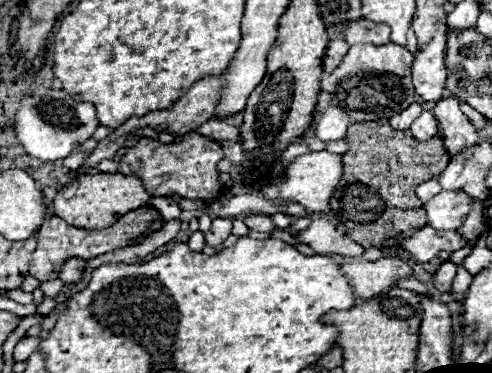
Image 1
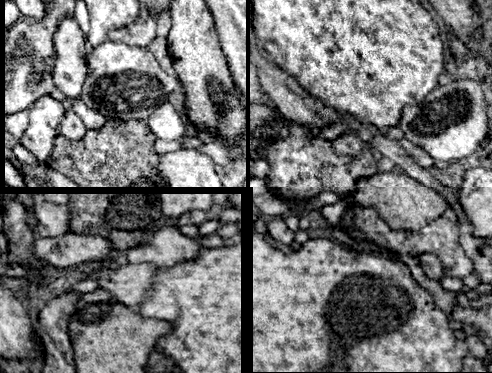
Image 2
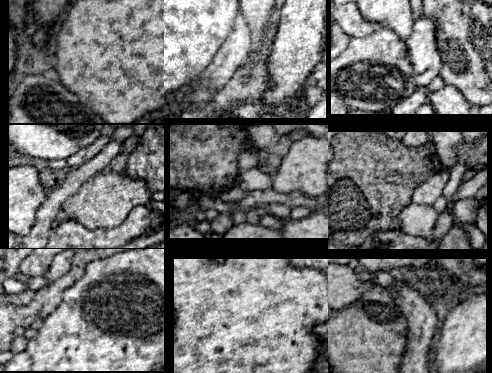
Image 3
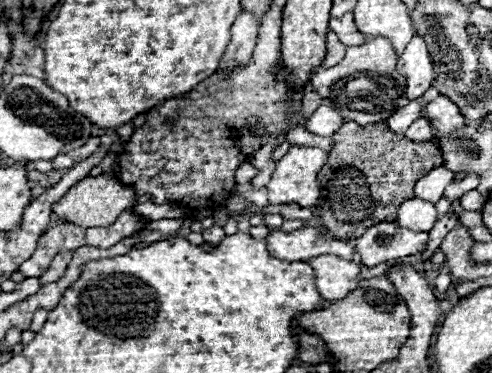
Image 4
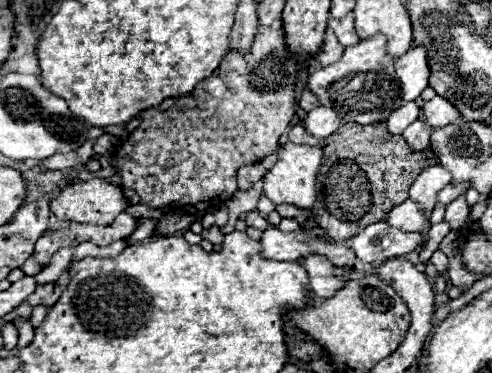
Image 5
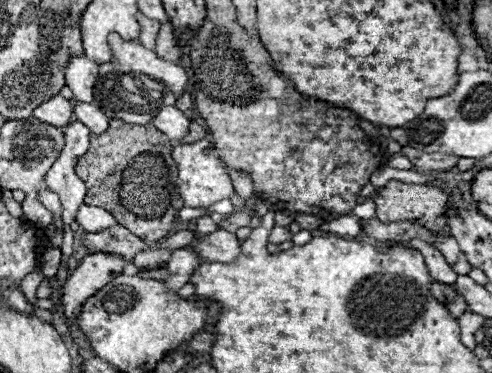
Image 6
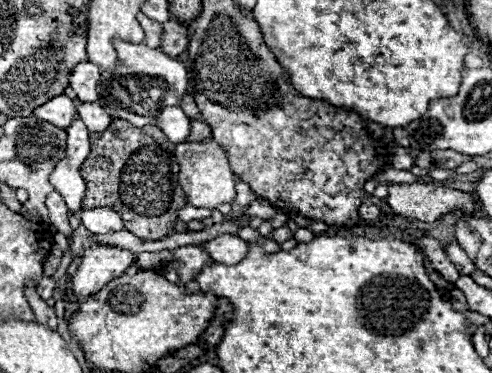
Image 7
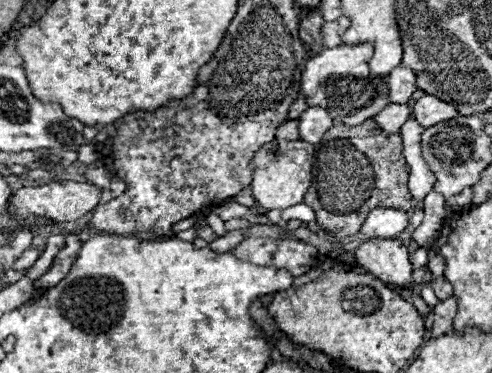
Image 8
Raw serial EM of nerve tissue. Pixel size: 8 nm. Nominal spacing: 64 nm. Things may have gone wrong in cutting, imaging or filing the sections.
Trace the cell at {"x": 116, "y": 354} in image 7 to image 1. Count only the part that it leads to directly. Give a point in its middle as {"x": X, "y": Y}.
{"x": 380, "y": 338}

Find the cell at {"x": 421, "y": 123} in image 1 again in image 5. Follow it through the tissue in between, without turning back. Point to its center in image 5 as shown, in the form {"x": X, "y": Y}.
{"x": 418, "y": 135}

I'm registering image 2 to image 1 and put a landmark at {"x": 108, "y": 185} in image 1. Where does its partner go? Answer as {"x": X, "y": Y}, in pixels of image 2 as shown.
{"x": 386, "y": 185}

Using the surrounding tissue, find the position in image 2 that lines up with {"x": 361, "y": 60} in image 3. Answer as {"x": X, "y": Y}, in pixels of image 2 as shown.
{"x": 136, "y": 71}

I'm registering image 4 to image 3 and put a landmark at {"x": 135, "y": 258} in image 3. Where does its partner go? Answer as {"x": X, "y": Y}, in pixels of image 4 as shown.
{"x": 136, "y": 261}

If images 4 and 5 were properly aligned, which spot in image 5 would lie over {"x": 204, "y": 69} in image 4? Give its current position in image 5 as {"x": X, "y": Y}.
{"x": 204, "y": 69}

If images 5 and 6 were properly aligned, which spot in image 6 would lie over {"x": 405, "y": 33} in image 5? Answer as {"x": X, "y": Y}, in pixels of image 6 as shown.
{"x": 86, "y": 33}

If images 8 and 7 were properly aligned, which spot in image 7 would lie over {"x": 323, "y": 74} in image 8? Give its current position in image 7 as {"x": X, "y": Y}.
{"x": 168, "y": 74}

